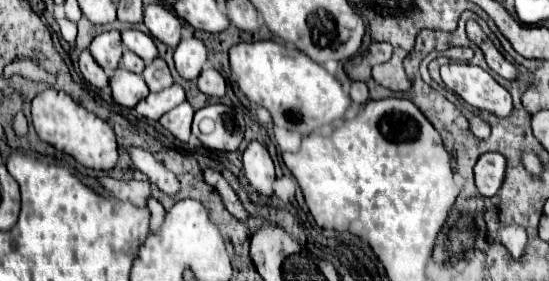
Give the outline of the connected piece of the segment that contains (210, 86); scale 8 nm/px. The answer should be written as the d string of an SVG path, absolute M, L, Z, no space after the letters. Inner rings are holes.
M208 63L204 65L204 71L198 77L198 89L208 97L222 97L226 91L224 77Z

